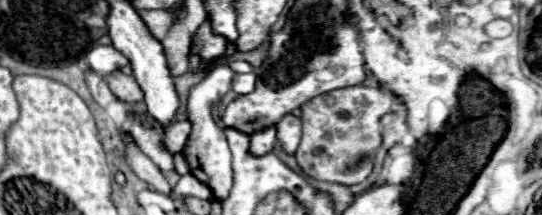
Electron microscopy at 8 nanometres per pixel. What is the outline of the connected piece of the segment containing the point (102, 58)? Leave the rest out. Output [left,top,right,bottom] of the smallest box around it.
[86,45,128,77]

